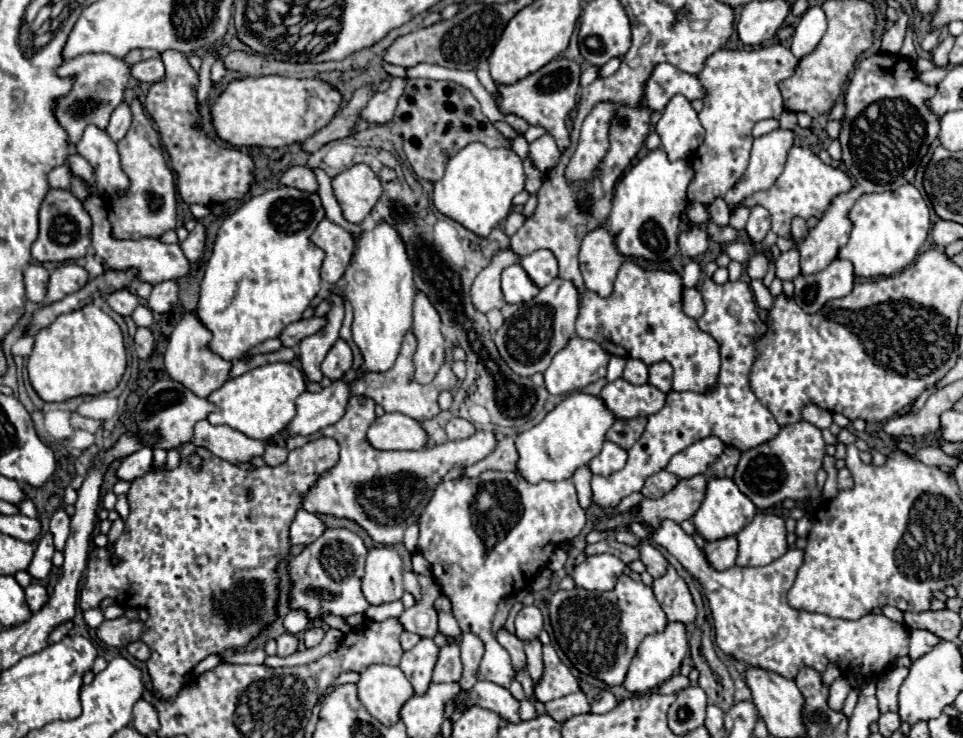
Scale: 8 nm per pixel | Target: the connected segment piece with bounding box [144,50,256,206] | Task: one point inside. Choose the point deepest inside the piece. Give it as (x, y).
(207, 174)

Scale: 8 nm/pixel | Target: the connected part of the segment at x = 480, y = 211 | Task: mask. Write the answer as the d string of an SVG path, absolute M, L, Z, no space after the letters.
M468 144L462 148L446 166L444 176L434 182L434 206L448 218L460 222L478 236L488 236L490 230L508 216L512 208L512 198L524 190L524 168L520 156L512 148L486 148L484 144Z

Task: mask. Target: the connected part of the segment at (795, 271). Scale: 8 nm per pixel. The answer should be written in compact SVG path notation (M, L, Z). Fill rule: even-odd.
M796 248L788 250L786 254L782 252L774 264L776 264L776 278L780 280L794 280L800 274L800 254Z

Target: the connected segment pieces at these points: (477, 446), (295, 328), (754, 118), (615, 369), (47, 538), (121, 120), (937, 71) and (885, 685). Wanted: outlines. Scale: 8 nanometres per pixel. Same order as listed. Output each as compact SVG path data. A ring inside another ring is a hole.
M352 396L346 414L336 424L322 428L310 436L286 436L284 446L286 450L294 450L298 446L304 446L308 440L322 436L334 438L340 446L340 460L336 466L326 470L316 480L316 486L310 486L310 490L302 496L302 510L312 514L348 518L360 524L376 544L394 546L402 542L404 530L420 520L442 476L450 468L466 468L484 460L494 452L498 442L494 432L478 430L466 440L448 440L440 446L422 448L416 452L384 452L376 450L366 438L366 430L374 418L374 402L366 396Z
M308 318L308 320L298 320L292 322L284 328L284 332L280 334L280 340L286 348L294 348L296 344L300 344L300 340L320 332L326 326L326 318Z
M772 44L772 46L760 48L760 50L724 50L722 48L706 60L704 70L698 76L708 92L708 96L704 98L704 108L698 114L700 124L706 130L706 136L704 136L704 142L696 150L696 160L692 160L694 180L688 186L690 204L700 202L700 204L708 206L716 198L724 198L728 188L732 188L732 184L736 184L736 180L740 180L740 176L748 168L748 156L750 156L750 148L752 148L752 126L764 118L780 118L784 108L782 108L782 96L778 90L778 82L784 78L790 78L792 72L796 70L796 64L798 64L798 58L782 44Z
M612 356L612 358L610 358L610 364L608 364L608 374L606 374L606 380L608 380L608 382L612 382L612 380L620 378L620 376L622 376L624 366L626 366L626 360L624 360L622 356Z
M44 534L38 542L38 548L34 552L34 558L30 562L30 566L26 568L26 572L36 578L36 580L44 580L50 570L52 570L52 556L54 556L54 544L52 544L52 534Z
M122 102L122 104L112 112L110 122L108 122L108 126L106 126L106 132L110 134L110 138L112 138L114 142L118 142L118 140L124 138L124 134L126 134L128 128L130 128L130 124L132 124L130 106L128 106L126 102Z
M932 68L932 70L926 70L920 74L920 80L928 86L936 86L942 78L946 76L946 68Z
M894 666L877 682L877 699L880 712L896 712L896 696L898 696L900 684L904 682L906 676L908 676L906 666Z

